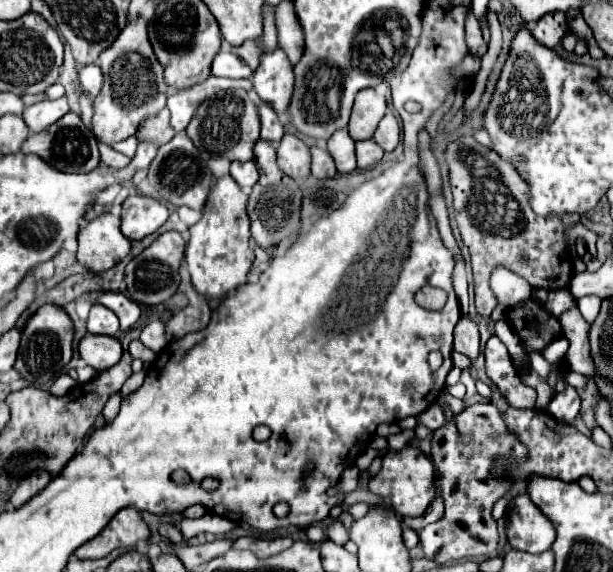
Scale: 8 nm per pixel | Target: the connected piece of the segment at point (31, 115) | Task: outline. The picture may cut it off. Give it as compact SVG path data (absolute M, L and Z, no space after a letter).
M67 97L55 99L55 101L41 101L35 103L31 107L25 107L23 111L23 119L27 123L27 127L37 133L47 129L49 125L53 125L55 121L59 121L65 113L69 113L69 105L67 105Z

